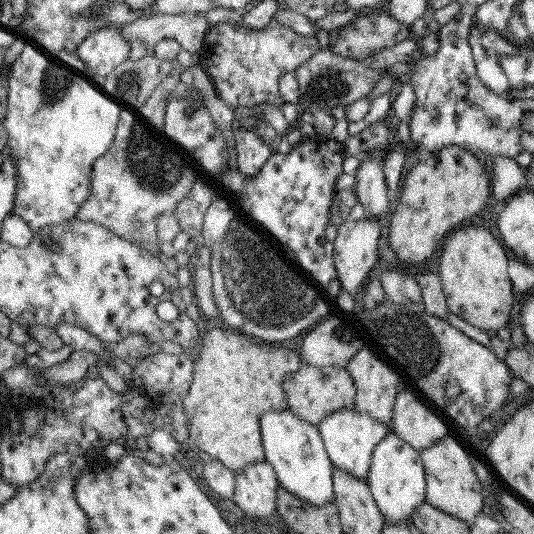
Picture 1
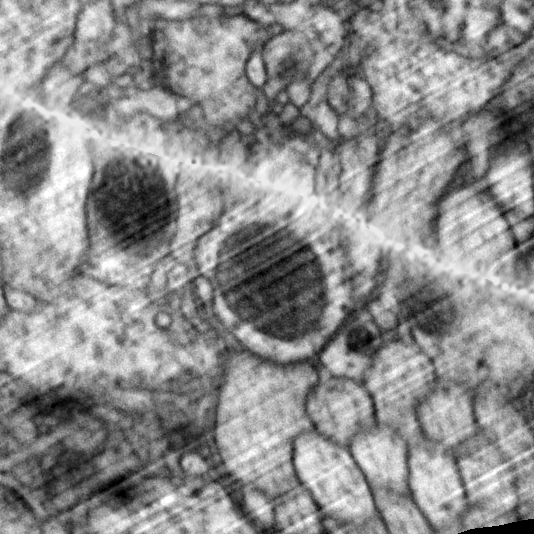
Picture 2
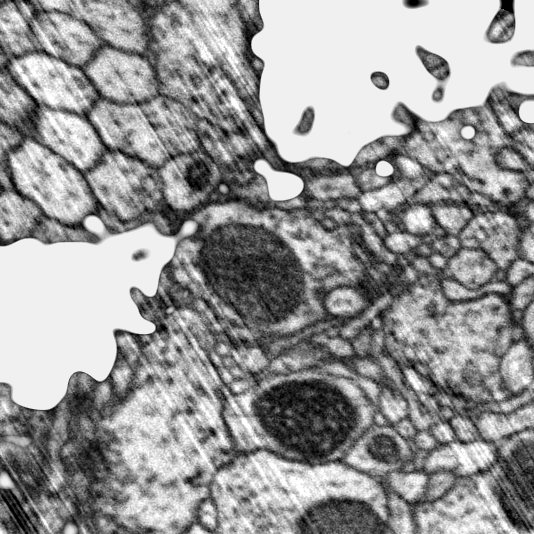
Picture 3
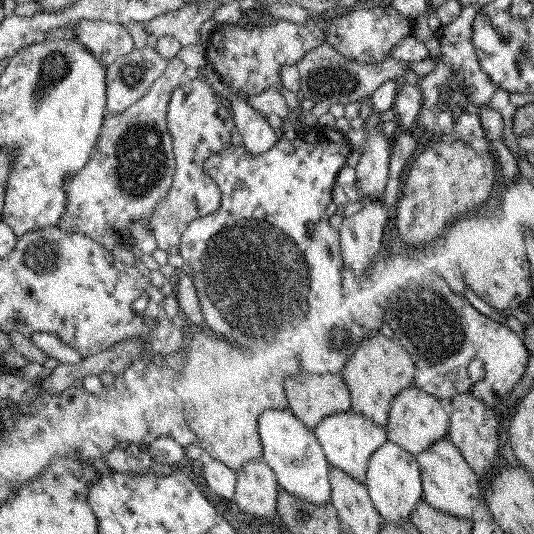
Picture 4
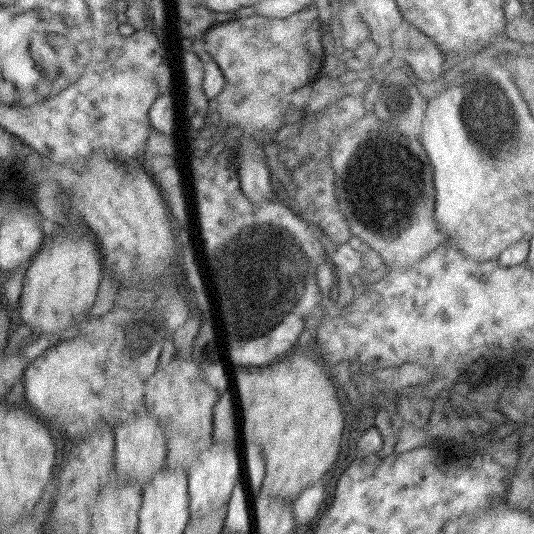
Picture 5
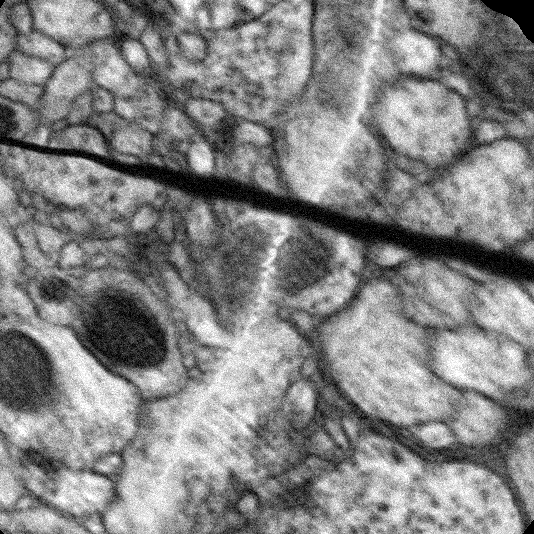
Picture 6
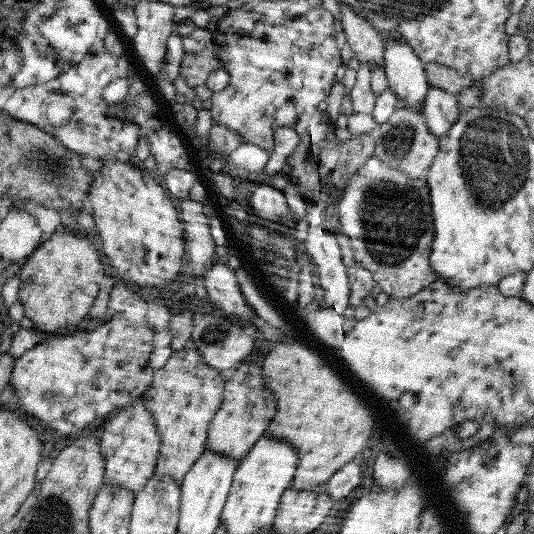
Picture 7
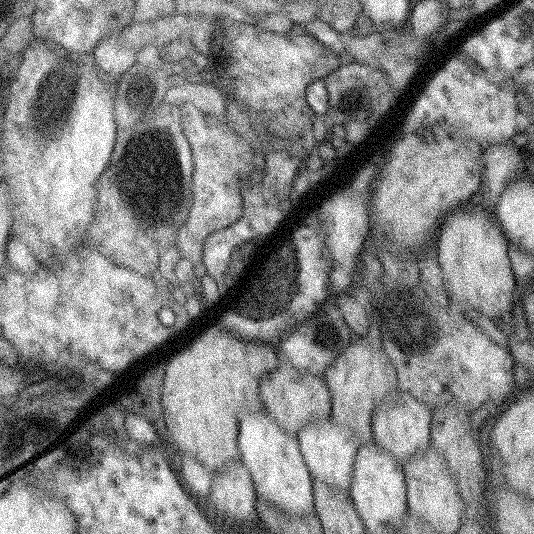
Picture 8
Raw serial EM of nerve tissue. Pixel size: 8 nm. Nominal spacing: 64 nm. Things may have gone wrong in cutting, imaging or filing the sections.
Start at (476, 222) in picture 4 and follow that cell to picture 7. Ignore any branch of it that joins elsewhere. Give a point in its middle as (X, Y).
(61, 282)

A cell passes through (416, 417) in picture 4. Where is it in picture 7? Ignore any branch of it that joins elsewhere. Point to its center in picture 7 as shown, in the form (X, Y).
(129, 448)

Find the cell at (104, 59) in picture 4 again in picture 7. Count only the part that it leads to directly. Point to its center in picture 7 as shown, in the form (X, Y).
(439, 112)

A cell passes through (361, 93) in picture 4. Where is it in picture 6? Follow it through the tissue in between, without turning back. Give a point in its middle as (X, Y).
(131, 139)

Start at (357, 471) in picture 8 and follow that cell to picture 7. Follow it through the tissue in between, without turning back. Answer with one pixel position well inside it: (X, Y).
(154, 511)

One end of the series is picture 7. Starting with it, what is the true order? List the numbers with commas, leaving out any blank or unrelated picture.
7, 6, 3, 5, 2, 8, 1, 4

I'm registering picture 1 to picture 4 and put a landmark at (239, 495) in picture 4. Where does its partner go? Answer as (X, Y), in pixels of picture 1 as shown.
(239, 490)

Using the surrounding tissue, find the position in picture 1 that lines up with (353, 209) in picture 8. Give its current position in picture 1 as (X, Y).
(363, 243)

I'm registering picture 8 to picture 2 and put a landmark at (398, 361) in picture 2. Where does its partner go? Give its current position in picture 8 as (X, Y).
(363, 369)

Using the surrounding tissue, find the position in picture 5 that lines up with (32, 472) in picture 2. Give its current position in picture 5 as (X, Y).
(533, 422)

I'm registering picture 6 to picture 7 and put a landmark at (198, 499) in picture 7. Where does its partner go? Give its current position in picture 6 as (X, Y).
(526, 318)

